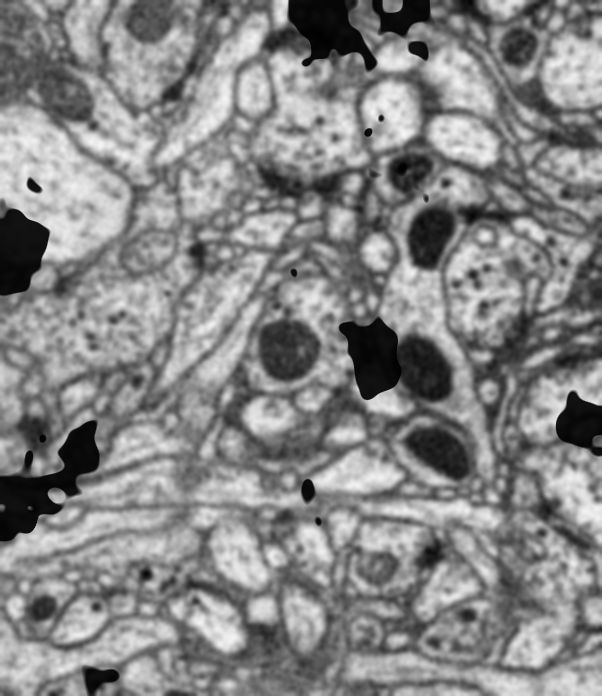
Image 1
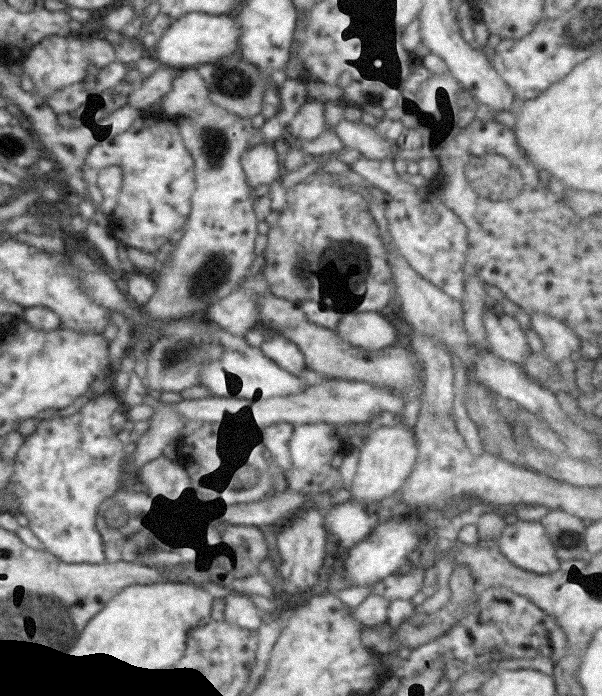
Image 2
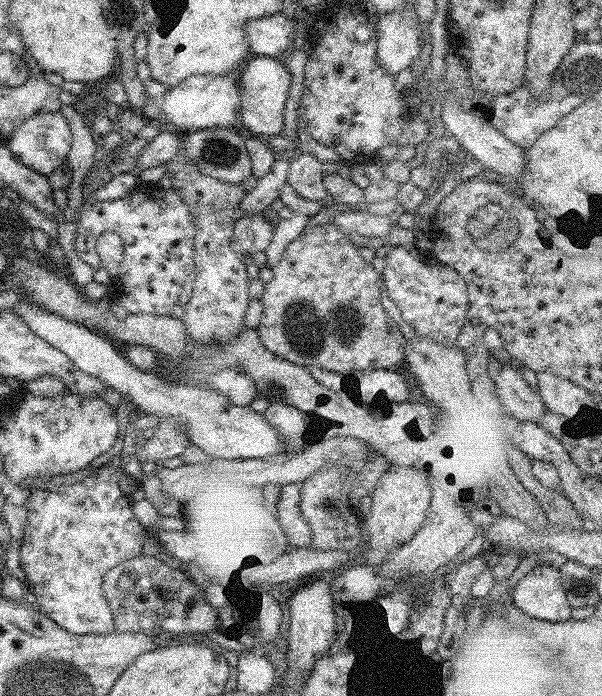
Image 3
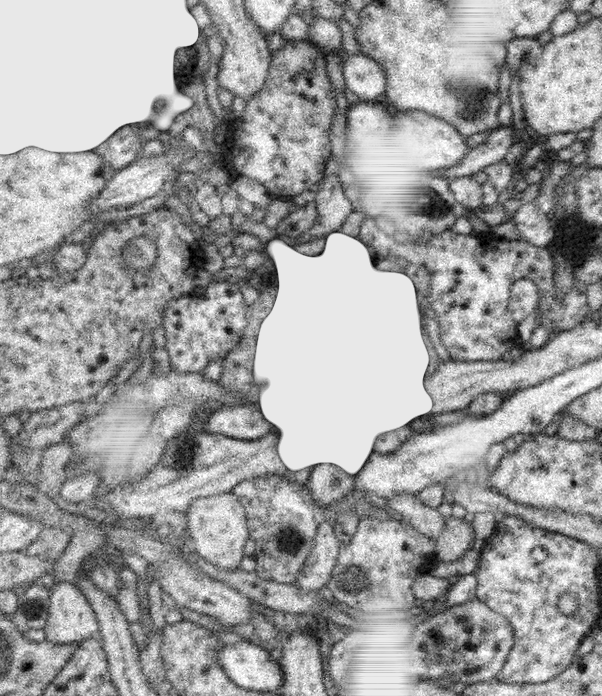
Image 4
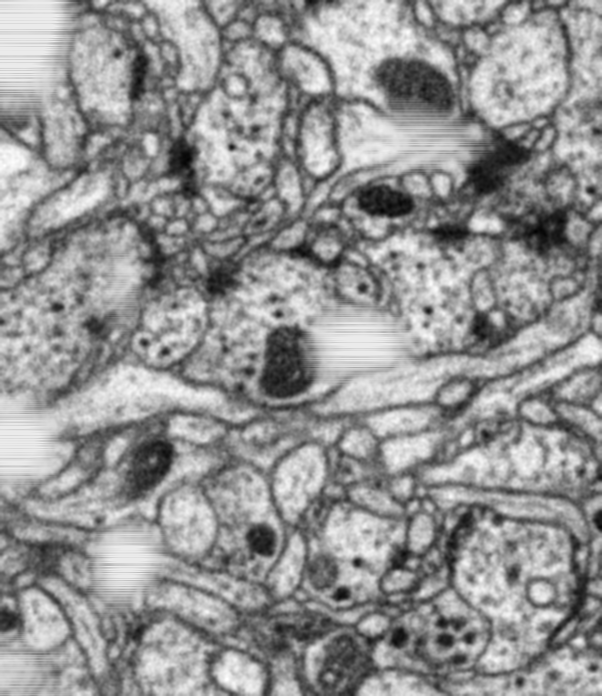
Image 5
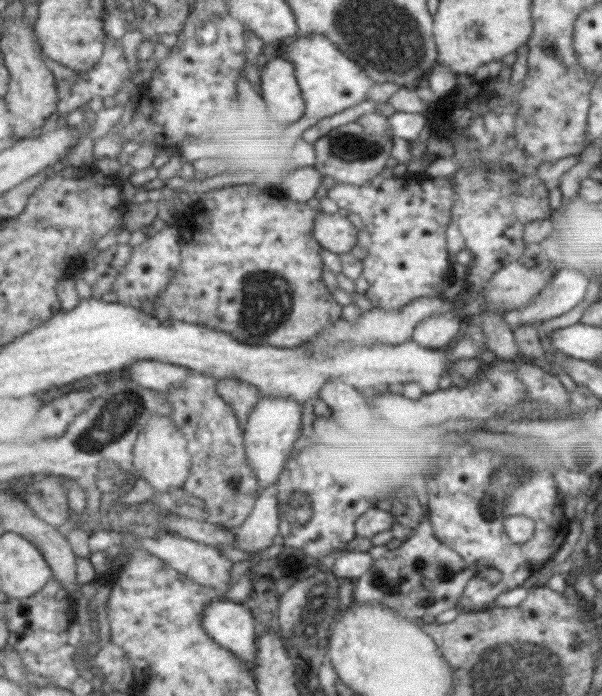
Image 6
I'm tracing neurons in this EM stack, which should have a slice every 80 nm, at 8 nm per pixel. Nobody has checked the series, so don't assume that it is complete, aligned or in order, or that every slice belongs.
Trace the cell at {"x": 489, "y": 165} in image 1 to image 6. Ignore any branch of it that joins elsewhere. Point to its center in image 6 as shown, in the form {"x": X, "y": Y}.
{"x": 332, "y": 84}

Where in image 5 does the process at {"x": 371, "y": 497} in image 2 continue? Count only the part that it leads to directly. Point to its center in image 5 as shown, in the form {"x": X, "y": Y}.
{"x": 190, "y": 523}

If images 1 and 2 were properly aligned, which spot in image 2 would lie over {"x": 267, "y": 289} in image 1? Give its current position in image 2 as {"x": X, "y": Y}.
{"x": 368, "y": 205}

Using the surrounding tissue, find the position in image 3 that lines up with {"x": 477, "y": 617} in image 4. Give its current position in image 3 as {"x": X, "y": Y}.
{"x": 137, "y": 570}

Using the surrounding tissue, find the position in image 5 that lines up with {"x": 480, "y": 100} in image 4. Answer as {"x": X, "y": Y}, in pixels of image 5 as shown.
{"x": 436, "y": 93}

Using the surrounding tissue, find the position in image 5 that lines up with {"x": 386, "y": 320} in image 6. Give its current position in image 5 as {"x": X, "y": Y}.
{"x": 411, "y": 378}

